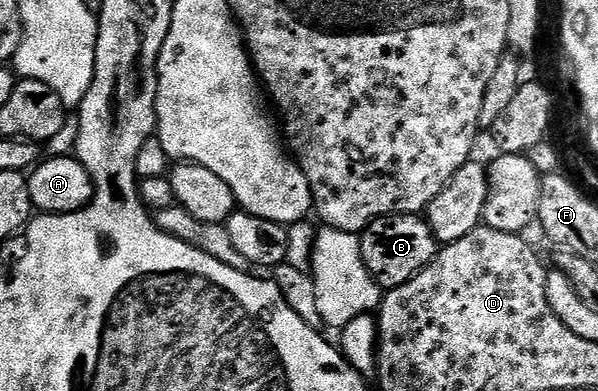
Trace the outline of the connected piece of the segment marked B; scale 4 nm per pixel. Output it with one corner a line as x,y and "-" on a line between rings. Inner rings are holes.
408,212
394,216
375,218
360,233
361,257
369,273
373,275
373,281
383,290
403,286
415,274
419,274
437,257
439,245
435,234
431,230
428,219
424,215

